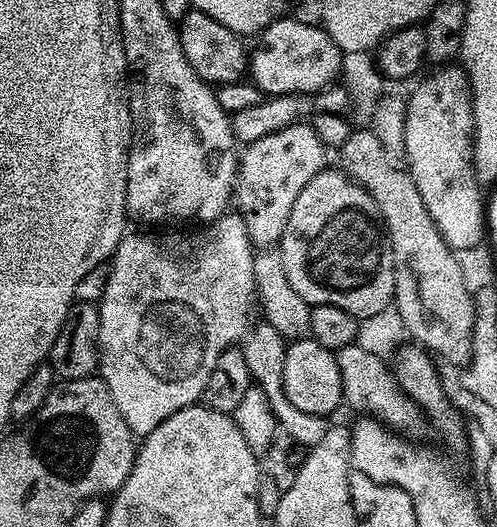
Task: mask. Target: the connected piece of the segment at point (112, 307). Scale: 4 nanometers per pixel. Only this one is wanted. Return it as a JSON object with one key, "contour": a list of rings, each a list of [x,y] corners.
{"contour":[[[227,214],[211,224],[199,227],[198,232],[186,232],[190,230],[174,230],[170,240],[161,244],[154,236],[145,236],[145,231],[134,230],[123,235],[118,249],[114,251],[108,267],[108,286],[104,286],[102,299],[97,301],[98,313],[100,314],[100,338],[98,339],[98,371],[97,375],[106,383],[112,394],[112,402],[116,402],[116,410],[120,410],[120,418],[128,422],[128,430],[134,432],[135,437],[147,436],[160,422],[164,422],[172,414],[180,410],[190,408],[202,399],[204,386],[208,386],[208,374],[216,366],[216,358],[224,354],[224,350],[241,345],[246,335],[249,334],[251,325],[256,320],[256,289],[254,287],[254,258],[256,249],[250,243],[248,226],[237,214]]]}

